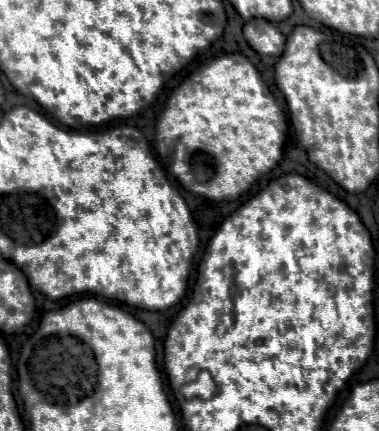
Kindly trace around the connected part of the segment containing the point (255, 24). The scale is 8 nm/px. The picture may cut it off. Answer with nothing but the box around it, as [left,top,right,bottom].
[244,19,284,57]

